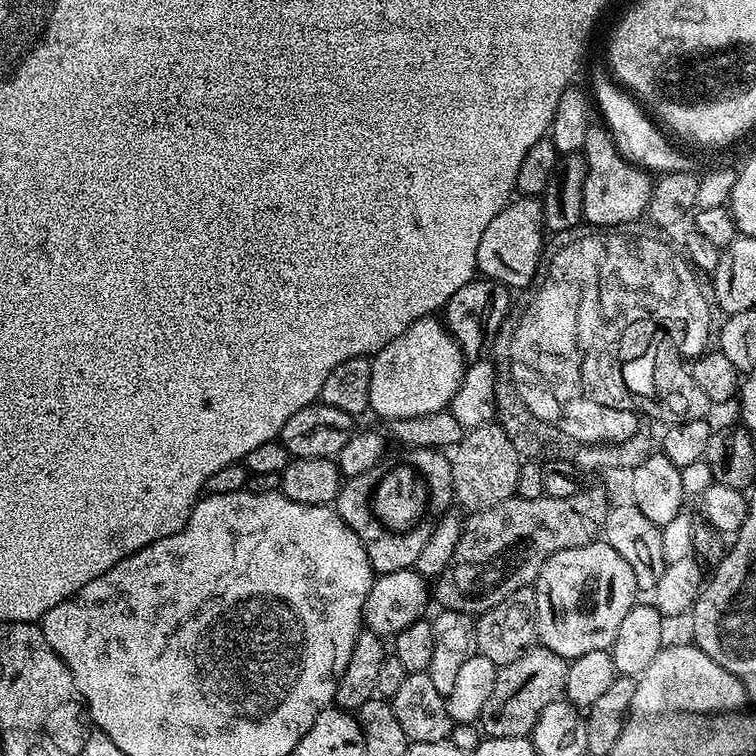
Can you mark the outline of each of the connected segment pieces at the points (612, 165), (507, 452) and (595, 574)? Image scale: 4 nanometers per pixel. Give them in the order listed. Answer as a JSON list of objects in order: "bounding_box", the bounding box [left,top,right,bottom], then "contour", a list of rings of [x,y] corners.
[{"bounding_box":[582,123,653,230],"contour":[[[589,123],[582,155],[586,162],[586,186],[582,190],[584,220],[600,230],[616,230],[645,215],[652,197],[653,177],[628,161],[616,148],[613,135],[603,123]]]},{"bounding_box":[451,423,522,513],"contour":[[[499,423],[483,424],[469,429],[451,451],[451,484],[453,499],[469,513],[496,506],[515,495],[518,470],[522,463],[517,443],[509,438]]]},{"bounding_box":[534,542,638,662],"contour":[[[593,542],[570,550],[558,550],[548,557],[540,573],[536,575],[534,587],[538,598],[537,641],[569,662],[582,654],[590,654],[590,650],[611,649],[618,634],[618,626],[622,626],[622,618],[626,618],[626,614],[630,614],[630,610],[638,602],[634,570],[630,570],[618,550],[603,542]]]}]

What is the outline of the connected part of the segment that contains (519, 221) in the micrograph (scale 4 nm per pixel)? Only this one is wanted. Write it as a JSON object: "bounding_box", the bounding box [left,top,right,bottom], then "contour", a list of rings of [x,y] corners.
{"bounding_box":[476,196,546,290],"contour":[[[534,196],[509,199],[508,205],[497,214],[494,222],[486,226],[478,242],[476,267],[479,275],[505,284],[509,290],[528,287],[541,267],[540,251],[544,248],[544,236],[546,237],[543,203]]]}

